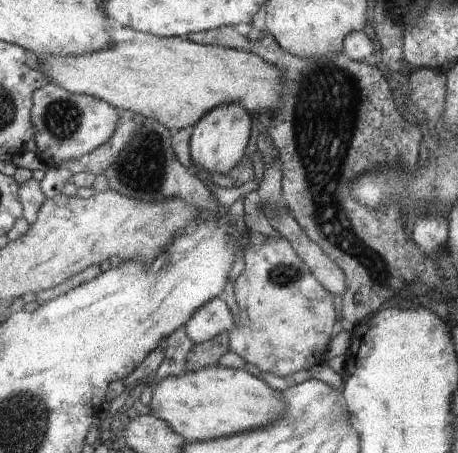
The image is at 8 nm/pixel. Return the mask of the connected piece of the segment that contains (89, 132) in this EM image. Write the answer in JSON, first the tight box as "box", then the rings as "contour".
{"box":[31,83,118,166],"contour":[[[55,83],[44,85],[33,93],[31,123],[37,155],[48,161],[49,166],[81,159],[105,145],[116,130],[118,119],[116,108],[106,101],[87,94],[71,93]]]}

